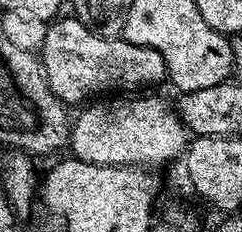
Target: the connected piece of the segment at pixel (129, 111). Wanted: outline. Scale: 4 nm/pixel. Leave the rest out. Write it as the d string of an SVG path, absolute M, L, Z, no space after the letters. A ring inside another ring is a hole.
M115 95L88 104L71 126L70 156L85 163L140 167L182 158L189 144L189 130L172 106L170 109L161 98L151 96L155 95Z

